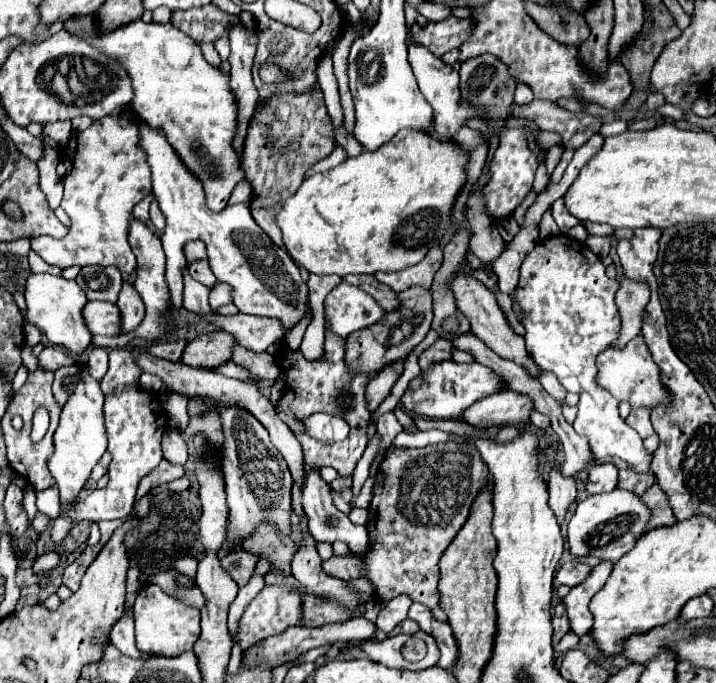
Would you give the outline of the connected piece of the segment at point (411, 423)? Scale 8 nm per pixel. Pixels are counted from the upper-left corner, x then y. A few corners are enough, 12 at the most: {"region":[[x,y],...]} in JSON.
{"region":[[401,405],[395,415],[407,433],[417,433],[415,419]]}

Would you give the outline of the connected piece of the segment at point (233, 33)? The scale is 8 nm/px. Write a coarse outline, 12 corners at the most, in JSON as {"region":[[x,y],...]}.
{"region":[[235,25],[231,91],[237,101],[233,149],[243,151],[259,93],[253,85],[257,33]]}

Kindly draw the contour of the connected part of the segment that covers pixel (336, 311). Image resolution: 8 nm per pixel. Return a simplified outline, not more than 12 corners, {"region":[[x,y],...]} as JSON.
{"region":[[341,283],[325,299],[333,333],[347,337],[377,323],[383,309]]}

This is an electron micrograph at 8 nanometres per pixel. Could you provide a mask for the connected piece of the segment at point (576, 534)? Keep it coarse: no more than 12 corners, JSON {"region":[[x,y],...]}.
{"region":[[625,489],[589,495],[569,521],[575,557],[619,561],[651,509]]}

